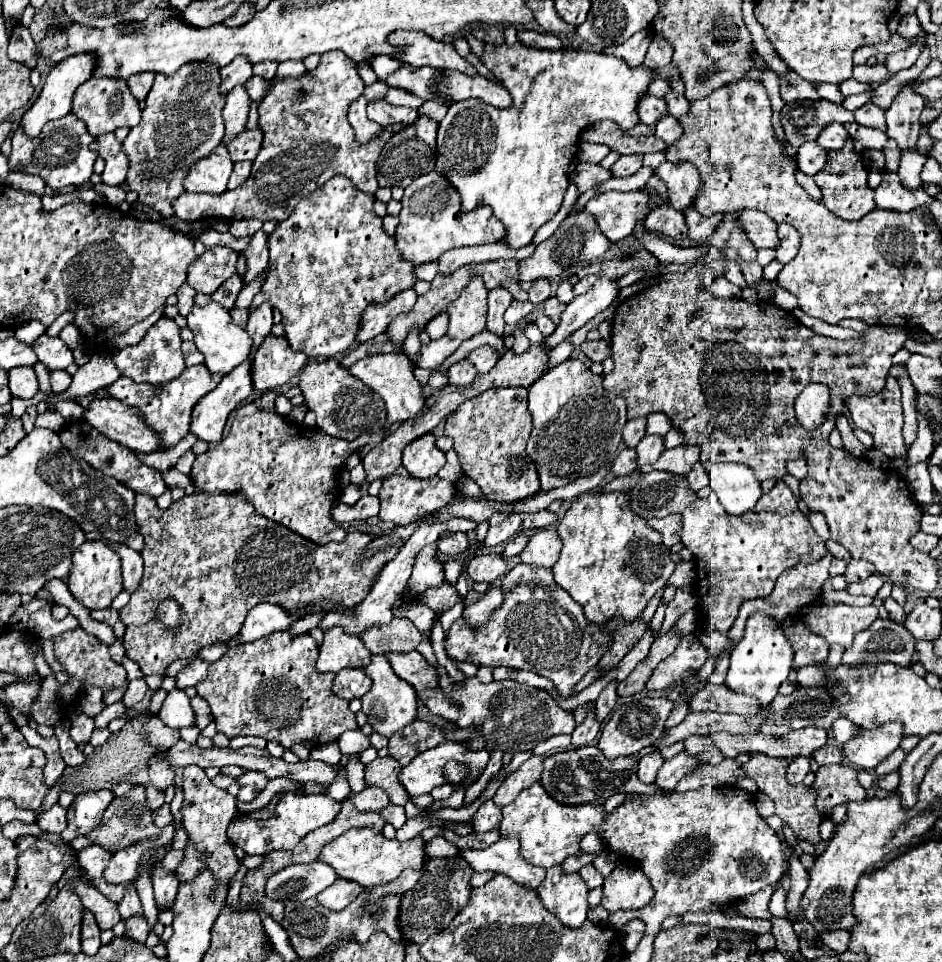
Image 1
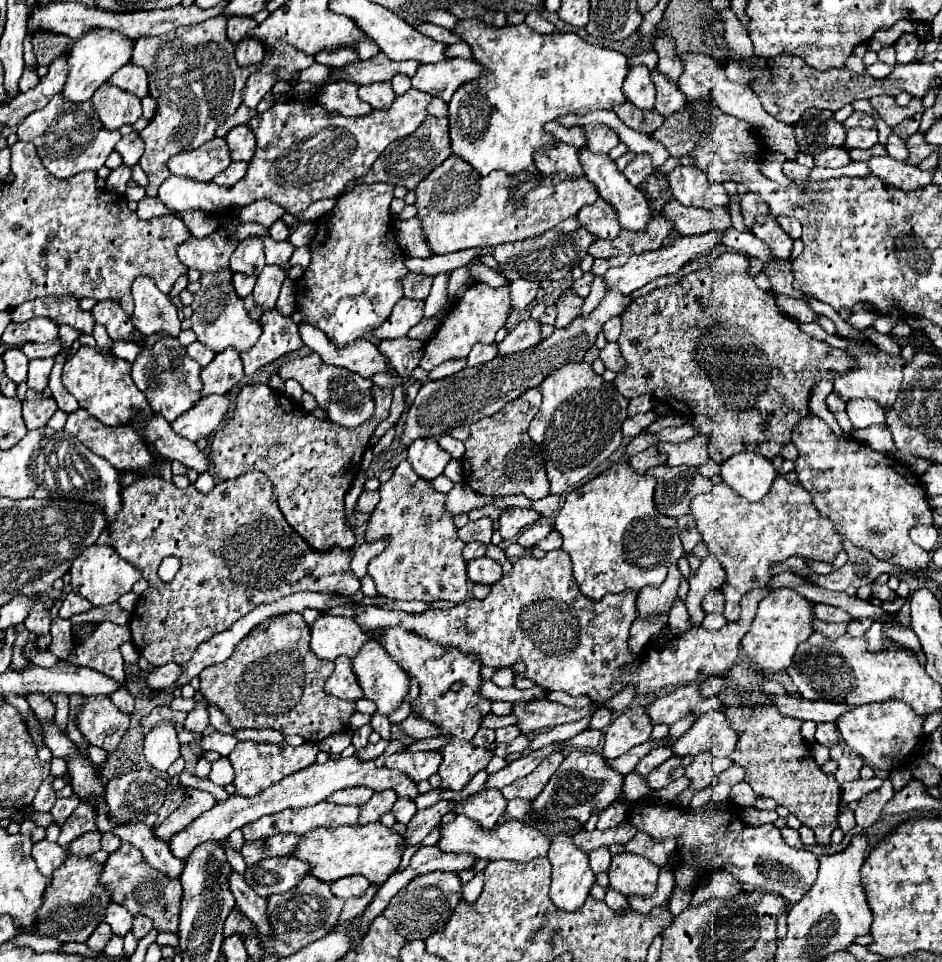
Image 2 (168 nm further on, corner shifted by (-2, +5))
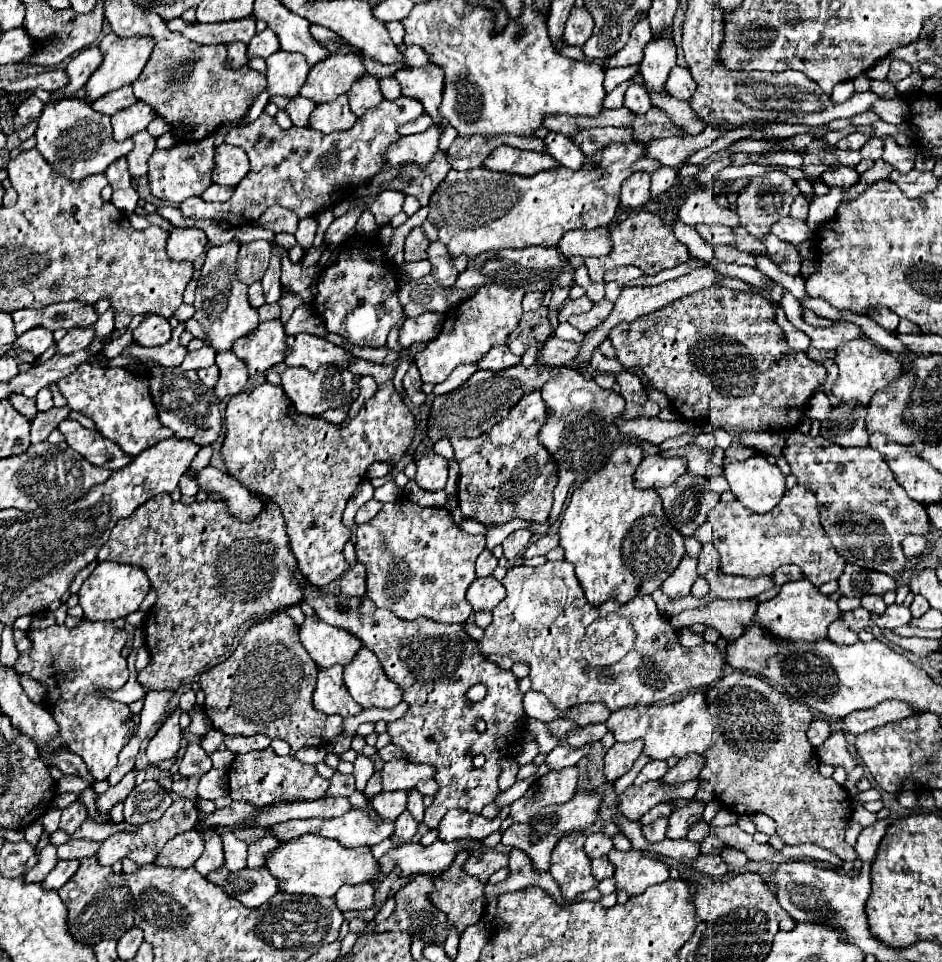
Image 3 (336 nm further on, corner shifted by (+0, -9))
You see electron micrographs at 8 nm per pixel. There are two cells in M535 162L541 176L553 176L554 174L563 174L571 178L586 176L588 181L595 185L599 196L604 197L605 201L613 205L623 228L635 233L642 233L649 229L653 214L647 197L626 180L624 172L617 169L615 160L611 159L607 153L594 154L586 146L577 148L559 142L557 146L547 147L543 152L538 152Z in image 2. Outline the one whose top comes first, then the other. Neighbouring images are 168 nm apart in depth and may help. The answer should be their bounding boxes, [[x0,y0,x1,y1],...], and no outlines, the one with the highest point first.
[[535,143,584,178],[579,146,653,233]]

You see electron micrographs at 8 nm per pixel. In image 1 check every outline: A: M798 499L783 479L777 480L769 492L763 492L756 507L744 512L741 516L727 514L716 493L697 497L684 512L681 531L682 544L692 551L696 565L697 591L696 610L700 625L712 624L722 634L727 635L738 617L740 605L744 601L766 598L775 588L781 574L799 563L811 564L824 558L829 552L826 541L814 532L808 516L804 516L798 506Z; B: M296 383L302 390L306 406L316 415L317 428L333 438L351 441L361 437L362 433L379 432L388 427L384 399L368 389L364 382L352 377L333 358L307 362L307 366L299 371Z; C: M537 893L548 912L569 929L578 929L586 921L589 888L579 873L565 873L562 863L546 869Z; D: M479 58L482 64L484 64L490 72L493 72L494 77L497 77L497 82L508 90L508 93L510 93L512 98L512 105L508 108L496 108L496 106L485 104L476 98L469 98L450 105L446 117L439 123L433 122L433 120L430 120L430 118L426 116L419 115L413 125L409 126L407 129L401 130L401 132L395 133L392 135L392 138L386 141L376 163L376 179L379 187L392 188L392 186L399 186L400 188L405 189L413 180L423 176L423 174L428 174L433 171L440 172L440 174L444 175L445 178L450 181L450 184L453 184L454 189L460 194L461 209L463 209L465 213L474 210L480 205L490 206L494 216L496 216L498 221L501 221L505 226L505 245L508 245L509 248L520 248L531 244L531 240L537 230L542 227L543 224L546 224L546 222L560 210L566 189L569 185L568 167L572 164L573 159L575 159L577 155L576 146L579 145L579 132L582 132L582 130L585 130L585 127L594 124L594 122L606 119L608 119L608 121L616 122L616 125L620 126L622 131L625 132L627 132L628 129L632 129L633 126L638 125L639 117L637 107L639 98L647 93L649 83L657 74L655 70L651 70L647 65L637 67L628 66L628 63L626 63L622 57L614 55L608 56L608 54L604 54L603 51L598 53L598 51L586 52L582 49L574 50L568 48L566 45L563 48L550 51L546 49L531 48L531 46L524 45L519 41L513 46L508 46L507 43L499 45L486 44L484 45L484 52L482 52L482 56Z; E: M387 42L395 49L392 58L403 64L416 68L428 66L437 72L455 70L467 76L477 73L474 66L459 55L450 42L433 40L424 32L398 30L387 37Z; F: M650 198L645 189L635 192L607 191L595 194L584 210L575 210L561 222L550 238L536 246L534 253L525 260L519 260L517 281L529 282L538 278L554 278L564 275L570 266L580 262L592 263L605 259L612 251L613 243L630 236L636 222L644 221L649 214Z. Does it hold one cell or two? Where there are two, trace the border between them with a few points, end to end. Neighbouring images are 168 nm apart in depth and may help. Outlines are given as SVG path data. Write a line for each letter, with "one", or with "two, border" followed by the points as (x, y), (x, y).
A: one
B: one
C: one
D: two, border (439, 123), (436, 131), (435, 170)
E: one
F: two, border (584, 211), (594, 218), (599, 230), (612, 243)

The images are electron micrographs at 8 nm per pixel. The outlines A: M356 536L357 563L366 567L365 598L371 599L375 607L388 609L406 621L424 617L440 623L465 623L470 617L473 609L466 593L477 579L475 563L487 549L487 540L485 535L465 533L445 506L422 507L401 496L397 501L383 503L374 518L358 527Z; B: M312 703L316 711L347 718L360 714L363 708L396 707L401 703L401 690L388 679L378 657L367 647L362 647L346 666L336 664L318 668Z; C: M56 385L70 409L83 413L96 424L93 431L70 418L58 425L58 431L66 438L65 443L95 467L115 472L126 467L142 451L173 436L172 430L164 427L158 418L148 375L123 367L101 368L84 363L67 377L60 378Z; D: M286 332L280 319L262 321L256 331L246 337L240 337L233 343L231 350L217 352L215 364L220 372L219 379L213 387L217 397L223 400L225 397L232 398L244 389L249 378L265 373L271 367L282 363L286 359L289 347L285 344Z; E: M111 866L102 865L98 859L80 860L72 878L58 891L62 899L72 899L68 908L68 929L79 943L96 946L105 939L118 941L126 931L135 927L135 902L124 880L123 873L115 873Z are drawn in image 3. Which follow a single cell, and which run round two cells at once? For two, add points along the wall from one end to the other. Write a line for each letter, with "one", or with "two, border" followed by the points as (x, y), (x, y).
A: one
B: two, border (343, 666), (343, 683), (349, 694), (363, 707)
C: two, border (95, 430), (97, 429), (122, 451), (132, 457)
D: two, border (231, 349), (247, 367), (249, 377)
E: one

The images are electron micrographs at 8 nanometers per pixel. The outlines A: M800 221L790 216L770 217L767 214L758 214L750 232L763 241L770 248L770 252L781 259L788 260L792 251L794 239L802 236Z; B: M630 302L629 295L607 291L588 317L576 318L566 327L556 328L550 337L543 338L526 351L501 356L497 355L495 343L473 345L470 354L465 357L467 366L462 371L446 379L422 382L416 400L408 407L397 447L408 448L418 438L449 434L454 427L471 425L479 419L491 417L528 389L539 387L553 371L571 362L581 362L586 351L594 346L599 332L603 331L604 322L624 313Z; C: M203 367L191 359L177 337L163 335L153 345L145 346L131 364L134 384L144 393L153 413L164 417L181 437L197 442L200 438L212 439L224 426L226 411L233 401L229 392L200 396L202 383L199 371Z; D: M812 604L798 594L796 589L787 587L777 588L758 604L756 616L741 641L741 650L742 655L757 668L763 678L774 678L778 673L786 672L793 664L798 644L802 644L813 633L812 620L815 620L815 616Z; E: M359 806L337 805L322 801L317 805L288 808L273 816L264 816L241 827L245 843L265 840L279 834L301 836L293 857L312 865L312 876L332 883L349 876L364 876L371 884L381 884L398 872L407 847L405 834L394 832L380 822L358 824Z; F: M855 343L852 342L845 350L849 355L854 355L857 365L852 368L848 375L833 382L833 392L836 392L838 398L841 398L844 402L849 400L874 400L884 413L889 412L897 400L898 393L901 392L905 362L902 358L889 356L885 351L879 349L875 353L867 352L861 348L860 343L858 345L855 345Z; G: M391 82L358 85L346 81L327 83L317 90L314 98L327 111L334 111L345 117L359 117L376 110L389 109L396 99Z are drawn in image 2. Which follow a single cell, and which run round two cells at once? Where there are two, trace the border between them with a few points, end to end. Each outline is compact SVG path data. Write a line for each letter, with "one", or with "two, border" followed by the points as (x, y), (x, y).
A: two, border (777, 218), (779, 226), (792, 240)
B: two, border (497, 355), (477, 366), (466, 366)
C: two, border (201, 396), (186, 409), (171, 424)
D: one
E: two, border (358, 825), (317, 827), (301, 836)
F: one
G: two, border (360, 85), (358, 96), (373, 108)

